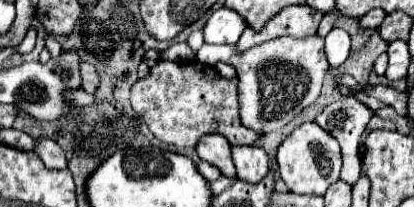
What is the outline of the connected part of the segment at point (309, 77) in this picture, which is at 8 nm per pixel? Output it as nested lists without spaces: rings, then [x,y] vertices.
[[[319,35],[309,39],[277,37],[245,51],[245,55],[237,55],[233,45],[203,45],[197,51],[197,59],[207,65],[225,61],[237,69],[241,125],[253,129],[259,135],[267,135],[271,131],[283,129],[321,95],[321,85],[325,73],[329,71],[327,57],[323,53],[323,41],[325,39]]]

